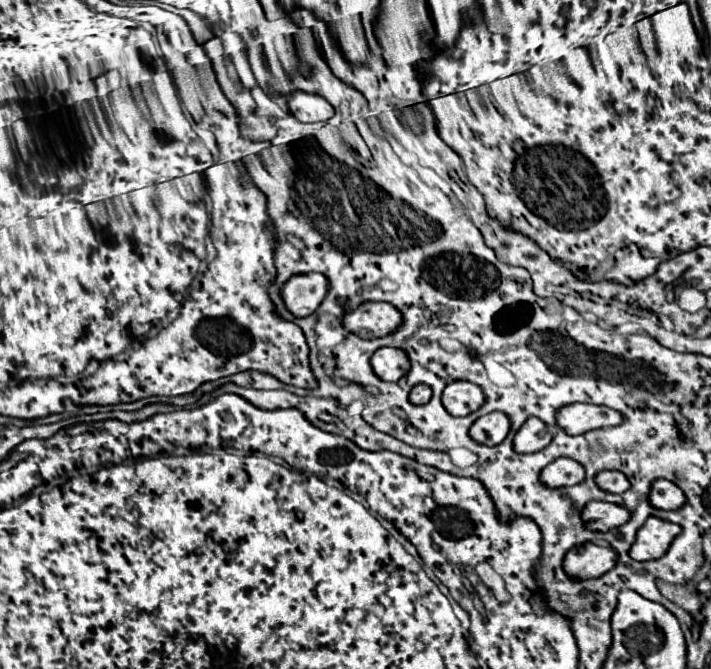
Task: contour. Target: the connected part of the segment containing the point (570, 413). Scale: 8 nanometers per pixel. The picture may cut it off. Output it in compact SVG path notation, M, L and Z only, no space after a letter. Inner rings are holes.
M571 404L559 410L557 422L567 434L583 434L587 430L619 426L623 422L623 414L597 404Z

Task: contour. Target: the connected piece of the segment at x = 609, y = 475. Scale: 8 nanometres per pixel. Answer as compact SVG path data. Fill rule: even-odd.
M603 470L595 476L595 480L601 490L613 492L613 494L623 494L629 488L629 480L619 470Z

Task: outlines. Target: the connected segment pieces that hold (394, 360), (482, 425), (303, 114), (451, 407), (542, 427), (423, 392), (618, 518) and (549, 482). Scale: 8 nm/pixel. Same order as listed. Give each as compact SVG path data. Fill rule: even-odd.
M379 348L371 356L371 366L381 380L397 382L411 370L411 360L399 348Z
M491 412L491 414L485 414L485 416L477 418L473 422L469 434L479 444L495 446L495 444L499 444L499 442L505 440L505 436L509 434L509 428L511 428L511 422L509 422L507 414Z
M293 92L287 104L291 114L301 122L321 122L321 120L329 120L335 114L333 106L329 106L329 102L325 102L325 98L317 94Z
M455 380L445 386L441 400L451 416L467 416L485 404L485 394L473 382Z
M529 418L521 430L515 436L515 452L519 454L533 454L543 450L545 446L549 446L549 442L553 440L553 434L547 430L547 424L539 418Z
M417 384L413 390L411 390L411 394L409 394L409 400L413 402L413 404L425 404L429 398L431 398L431 388L427 386L427 384Z
M593 500L593 502L587 502L587 506L583 508L581 518L585 520L587 528L607 532L607 530L613 530L613 528L623 526L625 522L629 522L631 510L625 508L625 506L619 506L619 504Z
M557 458L541 472L541 482L549 488L573 486L581 484L583 480L585 480L585 468L579 462L573 462L571 458Z

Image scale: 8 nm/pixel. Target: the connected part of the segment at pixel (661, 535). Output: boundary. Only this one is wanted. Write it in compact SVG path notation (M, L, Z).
M649 516L647 522L639 528L637 540L631 546L631 558L633 560L657 560L661 558L671 542L681 534L681 526L673 522L665 522L657 516Z

